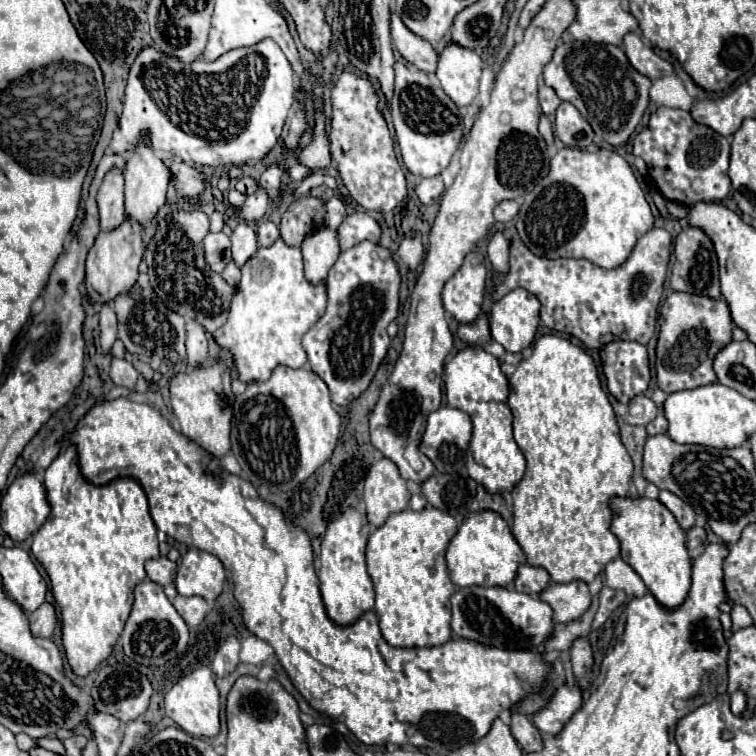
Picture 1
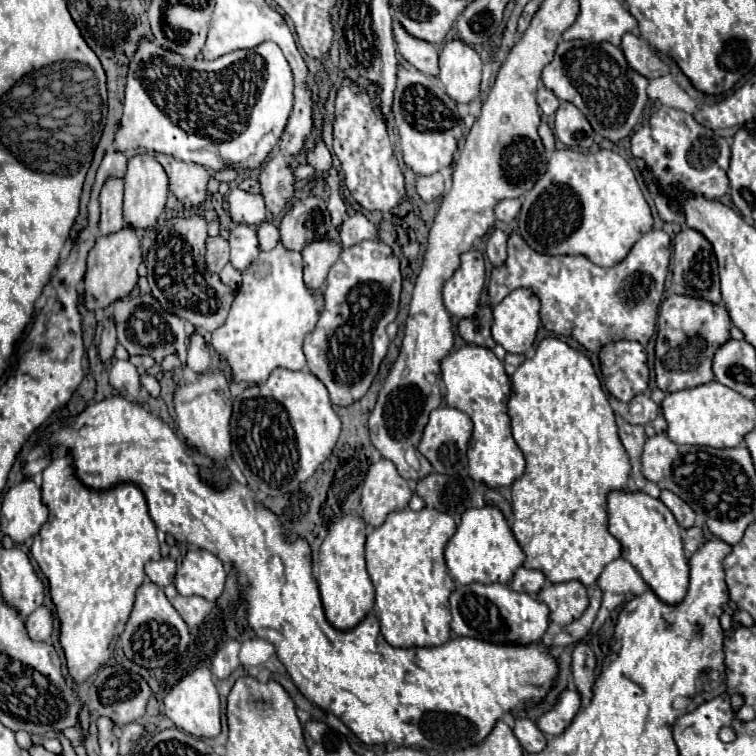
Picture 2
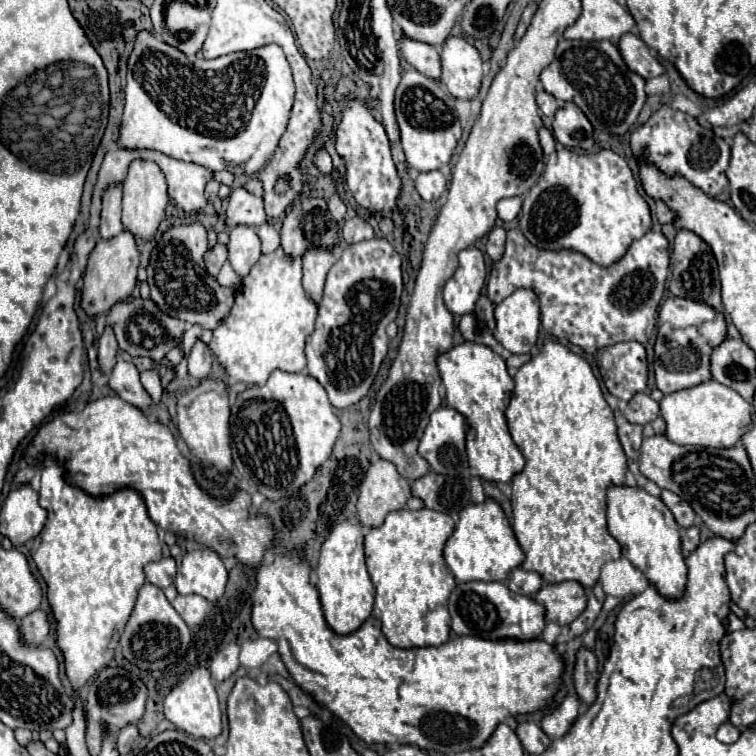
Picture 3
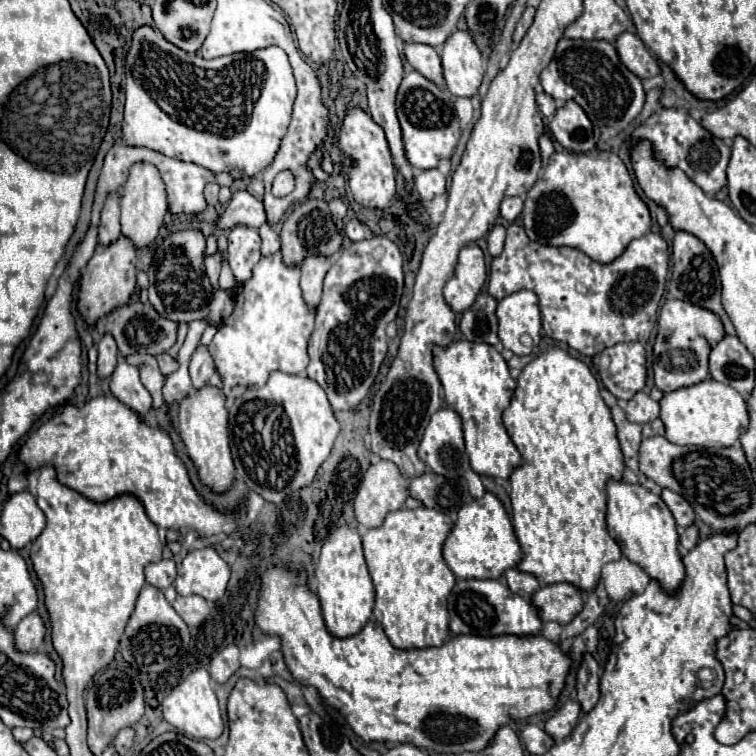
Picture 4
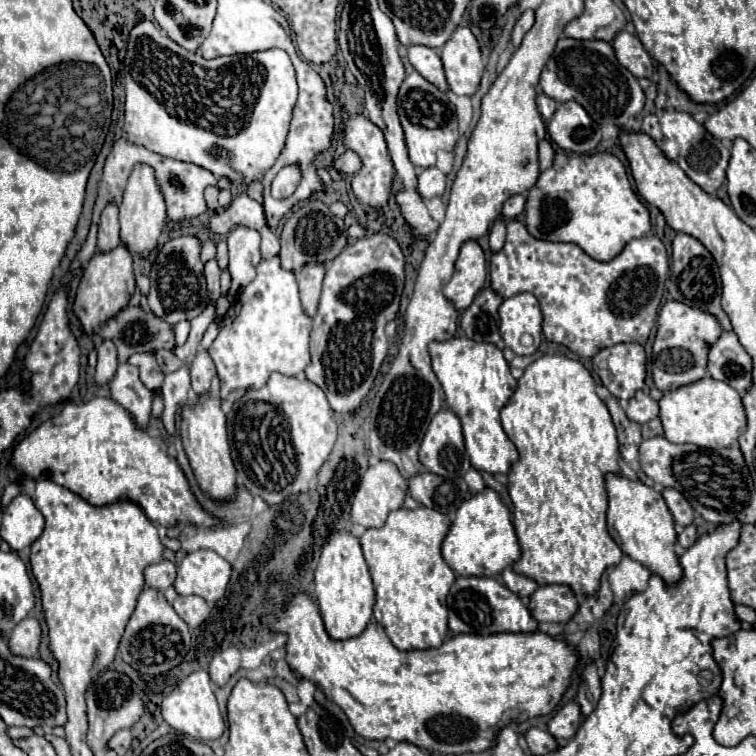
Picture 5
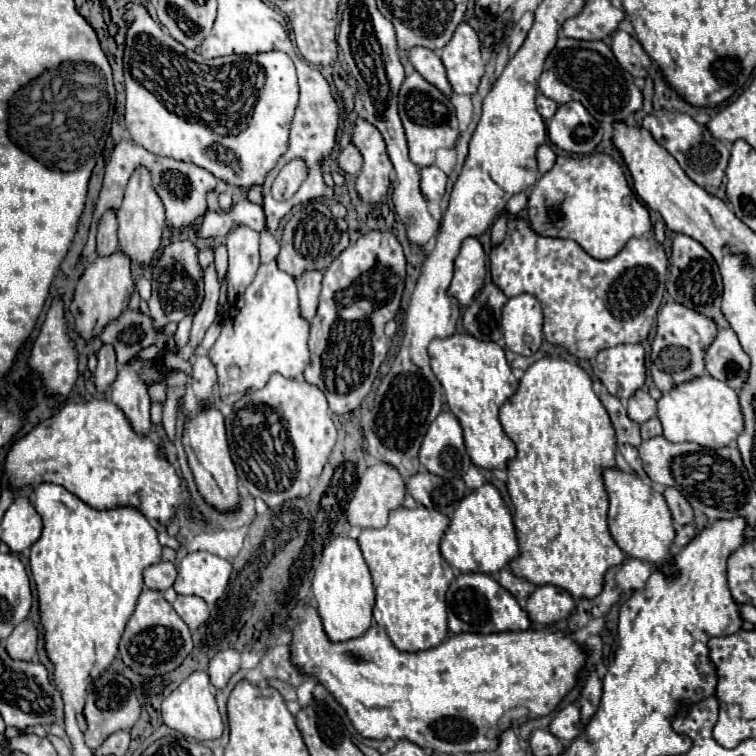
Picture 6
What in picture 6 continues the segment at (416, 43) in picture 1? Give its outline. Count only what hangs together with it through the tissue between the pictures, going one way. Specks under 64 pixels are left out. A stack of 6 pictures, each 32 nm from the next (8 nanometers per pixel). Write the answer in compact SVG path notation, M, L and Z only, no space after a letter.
M414 46L408 50L408 58L410 58L412 66L416 68L416 72L422 74L422 78L426 78L446 96L452 92L448 78L446 78L446 70L442 66L442 60L438 58L438 54L434 50L426 50L424 46Z

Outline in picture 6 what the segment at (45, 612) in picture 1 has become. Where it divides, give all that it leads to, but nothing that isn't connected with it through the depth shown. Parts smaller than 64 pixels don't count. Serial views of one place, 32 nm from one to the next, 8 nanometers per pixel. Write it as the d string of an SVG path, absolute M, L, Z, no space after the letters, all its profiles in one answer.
M30 618L18 624L4 642L8 654L16 660L36 660L36 644L38 644L38 628Z

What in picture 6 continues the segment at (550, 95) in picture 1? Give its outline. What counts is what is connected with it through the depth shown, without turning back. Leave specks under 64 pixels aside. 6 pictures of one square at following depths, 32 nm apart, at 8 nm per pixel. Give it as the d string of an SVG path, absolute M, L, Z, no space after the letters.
M538 92L538 94L536 94L536 108L538 108L538 112L540 112L540 116L542 116L544 120L550 120L550 118L554 116L558 104L556 104L554 100L550 100L550 98L546 98L544 94Z

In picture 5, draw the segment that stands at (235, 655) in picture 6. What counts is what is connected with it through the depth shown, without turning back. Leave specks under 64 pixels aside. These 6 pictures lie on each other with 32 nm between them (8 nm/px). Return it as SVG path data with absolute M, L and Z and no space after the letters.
M230 646L230 648L218 652L212 658L208 674L210 674L210 678L212 678L214 684L224 686L230 680L230 676L234 672L238 672L238 668L240 668L240 652L238 652L238 648Z

